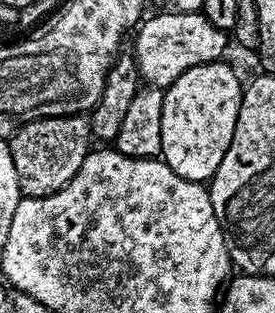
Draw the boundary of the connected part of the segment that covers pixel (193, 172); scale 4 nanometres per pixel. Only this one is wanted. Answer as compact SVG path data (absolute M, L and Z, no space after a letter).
M226 61L201 64L197 68L189 68L181 77L166 87L163 95L163 115L161 116L161 158L166 162L177 176L185 180L206 183L217 172L217 164L221 164L221 156L229 148L233 140L233 128L237 124L237 116L241 108L244 87L239 86L239 78L231 66L226 66Z

